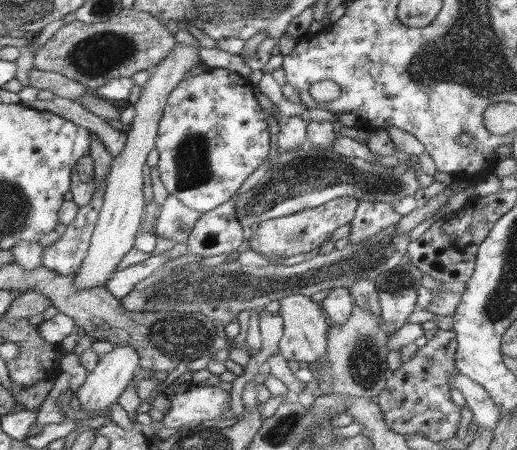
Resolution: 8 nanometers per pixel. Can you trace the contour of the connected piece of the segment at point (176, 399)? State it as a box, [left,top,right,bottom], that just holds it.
[163,383,232,429]

